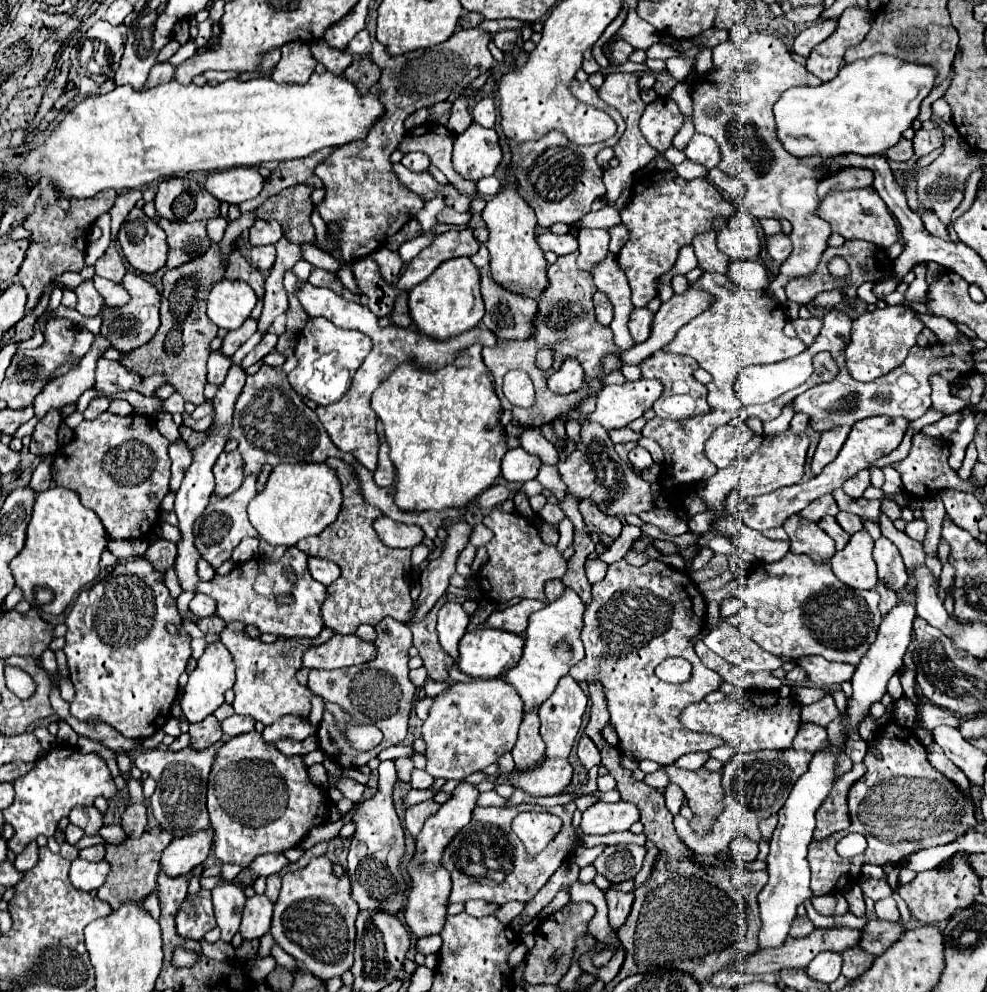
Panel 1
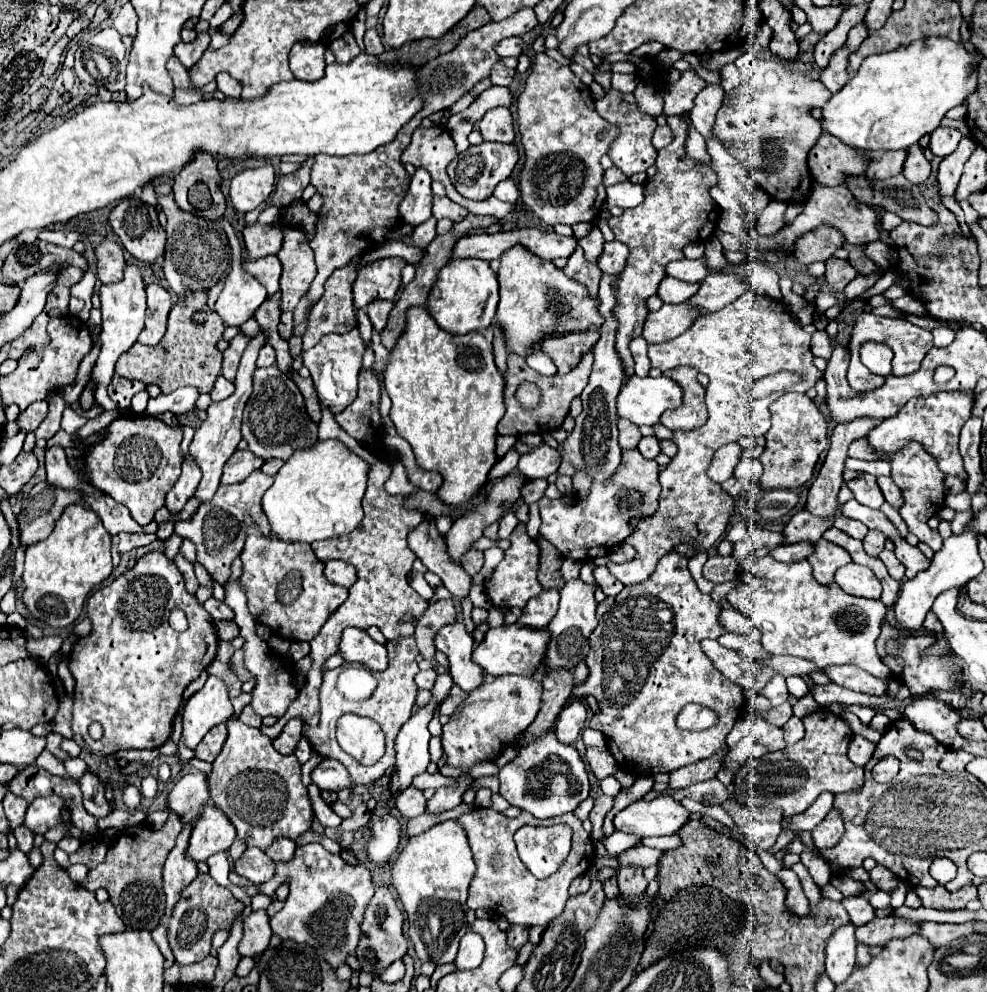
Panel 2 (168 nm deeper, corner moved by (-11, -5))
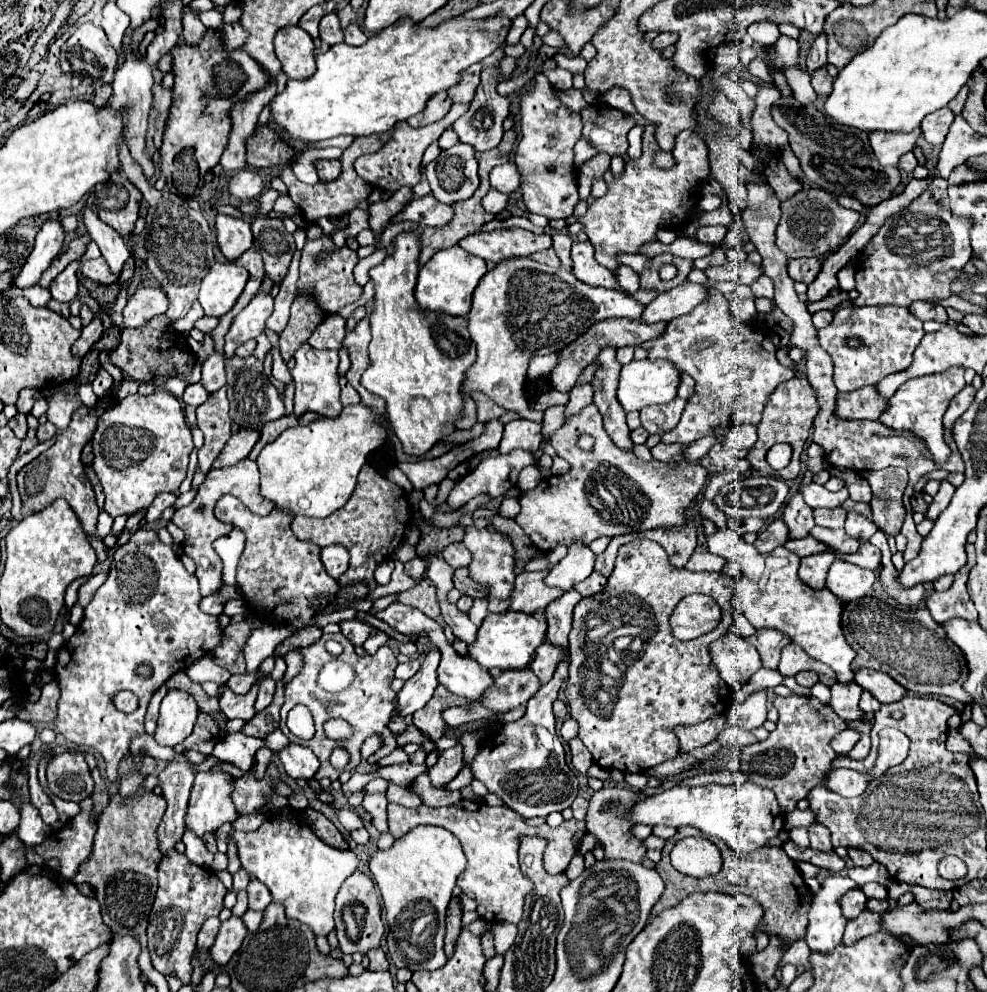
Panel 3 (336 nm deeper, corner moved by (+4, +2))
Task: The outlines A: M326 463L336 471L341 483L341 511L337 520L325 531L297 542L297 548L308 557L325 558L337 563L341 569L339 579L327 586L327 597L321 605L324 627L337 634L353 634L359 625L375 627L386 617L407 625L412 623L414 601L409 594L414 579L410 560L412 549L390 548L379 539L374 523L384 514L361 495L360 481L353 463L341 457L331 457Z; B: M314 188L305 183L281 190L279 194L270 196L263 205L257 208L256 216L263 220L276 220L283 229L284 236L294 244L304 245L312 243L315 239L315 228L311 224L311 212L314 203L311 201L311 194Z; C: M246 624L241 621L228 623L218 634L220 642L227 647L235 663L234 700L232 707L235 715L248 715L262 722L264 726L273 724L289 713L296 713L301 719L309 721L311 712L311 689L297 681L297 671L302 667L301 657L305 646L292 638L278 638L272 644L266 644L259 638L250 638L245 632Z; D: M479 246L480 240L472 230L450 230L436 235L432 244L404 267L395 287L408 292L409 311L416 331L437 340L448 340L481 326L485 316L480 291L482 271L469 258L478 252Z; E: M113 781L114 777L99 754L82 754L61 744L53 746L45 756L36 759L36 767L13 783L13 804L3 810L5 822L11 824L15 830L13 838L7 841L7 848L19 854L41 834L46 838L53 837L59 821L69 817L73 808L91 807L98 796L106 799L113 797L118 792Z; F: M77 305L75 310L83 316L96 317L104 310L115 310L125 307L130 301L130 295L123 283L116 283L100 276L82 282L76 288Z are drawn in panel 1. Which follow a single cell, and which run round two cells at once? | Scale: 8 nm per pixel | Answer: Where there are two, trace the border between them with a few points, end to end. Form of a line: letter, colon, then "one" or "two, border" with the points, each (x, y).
A: one
B: one
C: one
D: two, border (468, 257), (450, 257), (442, 261), (408, 293)
E: one
F: two, border (92, 280), (92, 286), (101, 296), (103, 310)

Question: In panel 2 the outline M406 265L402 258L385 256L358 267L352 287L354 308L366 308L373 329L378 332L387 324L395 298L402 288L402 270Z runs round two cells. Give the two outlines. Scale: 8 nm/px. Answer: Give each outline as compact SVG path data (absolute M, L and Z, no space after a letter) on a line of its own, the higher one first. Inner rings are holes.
M385 256L358 267L352 287L354 308L366 308L374 299L395 300L402 288L402 270L406 265L402 258Z
M374 299L374 301L368 303L366 313L368 313L370 322L372 322L373 329L378 332L384 330L394 304L395 300L390 301L385 299Z

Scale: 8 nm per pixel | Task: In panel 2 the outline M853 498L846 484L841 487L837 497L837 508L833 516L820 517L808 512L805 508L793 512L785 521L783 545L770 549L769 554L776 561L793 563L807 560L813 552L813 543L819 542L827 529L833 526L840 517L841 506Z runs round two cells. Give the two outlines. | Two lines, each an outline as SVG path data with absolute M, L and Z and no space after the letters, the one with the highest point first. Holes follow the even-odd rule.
M846 484L841 487L837 497L837 508L833 516L820 517L808 512L805 508L793 512L791 517L785 521L783 544L798 543L806 541L808 543L819 542L827 529L833 526L836 518L840 517L841 506L853 498L852 492Z
M806 541L798 543L777 545L770 549L769 554L776 561L793 563L797 561L807 560L813 552L813 544Z

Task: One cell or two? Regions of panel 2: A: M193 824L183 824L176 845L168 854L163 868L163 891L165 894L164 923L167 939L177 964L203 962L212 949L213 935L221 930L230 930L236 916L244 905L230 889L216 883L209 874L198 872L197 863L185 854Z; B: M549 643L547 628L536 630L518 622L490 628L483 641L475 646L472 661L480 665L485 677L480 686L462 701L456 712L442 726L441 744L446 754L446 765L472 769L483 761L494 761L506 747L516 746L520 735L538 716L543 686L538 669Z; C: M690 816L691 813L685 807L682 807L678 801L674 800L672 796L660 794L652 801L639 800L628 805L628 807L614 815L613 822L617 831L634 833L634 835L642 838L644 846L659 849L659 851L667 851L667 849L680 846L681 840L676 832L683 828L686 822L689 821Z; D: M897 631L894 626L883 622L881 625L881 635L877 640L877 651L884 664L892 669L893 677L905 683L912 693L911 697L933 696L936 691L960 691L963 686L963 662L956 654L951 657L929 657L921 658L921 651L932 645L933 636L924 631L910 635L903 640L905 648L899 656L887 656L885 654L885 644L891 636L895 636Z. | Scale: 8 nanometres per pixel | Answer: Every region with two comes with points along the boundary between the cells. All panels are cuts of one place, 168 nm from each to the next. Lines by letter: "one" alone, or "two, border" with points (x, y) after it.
A: two, border (199, 874), (181, 892), (166, 923)
B: two, border (485, 674), (511, 674), (537, 675)
C: two, border (675, 834), (645, 836), (642, 839)
D: one

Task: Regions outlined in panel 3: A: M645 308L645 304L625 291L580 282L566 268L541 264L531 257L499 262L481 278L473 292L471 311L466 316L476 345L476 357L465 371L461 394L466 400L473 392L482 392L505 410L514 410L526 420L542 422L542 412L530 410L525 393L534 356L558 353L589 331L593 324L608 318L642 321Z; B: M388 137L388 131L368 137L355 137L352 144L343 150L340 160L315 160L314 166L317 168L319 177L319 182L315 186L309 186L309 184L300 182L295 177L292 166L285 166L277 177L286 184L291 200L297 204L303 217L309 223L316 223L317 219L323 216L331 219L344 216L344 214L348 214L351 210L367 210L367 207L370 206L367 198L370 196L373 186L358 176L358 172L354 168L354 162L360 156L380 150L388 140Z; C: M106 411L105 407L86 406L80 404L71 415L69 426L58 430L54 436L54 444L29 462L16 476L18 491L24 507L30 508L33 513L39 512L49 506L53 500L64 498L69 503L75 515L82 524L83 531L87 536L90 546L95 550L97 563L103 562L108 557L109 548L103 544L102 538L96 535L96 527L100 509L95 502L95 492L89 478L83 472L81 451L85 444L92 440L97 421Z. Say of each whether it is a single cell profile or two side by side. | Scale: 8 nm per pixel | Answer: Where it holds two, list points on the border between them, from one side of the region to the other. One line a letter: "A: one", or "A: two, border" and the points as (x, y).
A: one
B: two, border (340, 160), (340, 173), (330, 181), (319, 182)
C: one

